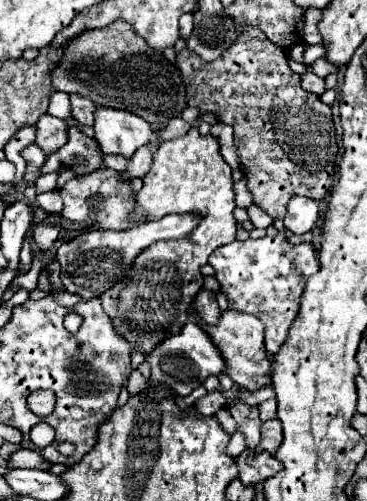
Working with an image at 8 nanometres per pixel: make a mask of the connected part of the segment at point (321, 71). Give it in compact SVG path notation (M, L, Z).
M320 58L311 64L310 69L319 77L325 78L330 73L338 73L339 68L329 62L324 58Z

